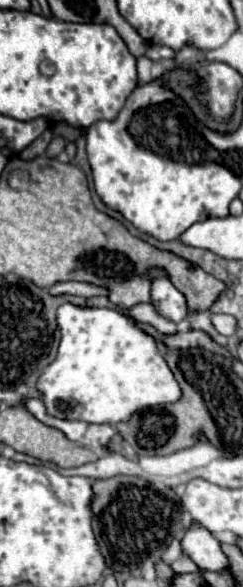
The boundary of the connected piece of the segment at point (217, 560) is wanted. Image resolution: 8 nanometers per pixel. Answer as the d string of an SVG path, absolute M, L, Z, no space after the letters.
M191 524L181 538L183 552L201 570L223 570L227 568L227 556L221 552L217 538L199 524Z

